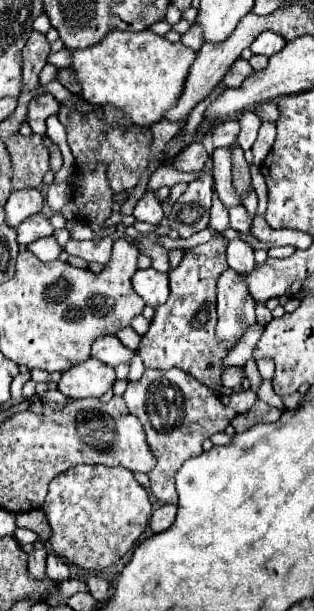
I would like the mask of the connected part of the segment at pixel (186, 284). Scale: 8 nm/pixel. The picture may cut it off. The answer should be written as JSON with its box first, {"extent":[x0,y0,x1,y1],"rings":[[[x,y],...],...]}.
{"extent":[137,235,227,387],"rings":[[[221,235],[185,251],[183,261],[169,273],[169,299],[165,305],[155,309],[149,331],[141,337],[137,353],[141,355],[145,367],[149,369],[171,369],[179,367],[205,383],[207,387],[219,385],[223,367],[223,357],[227,355],[227,345],[219,345],[215,339],[217,311],[215,311],[215,289],[221,271],[227,271],[225,243]]]}

